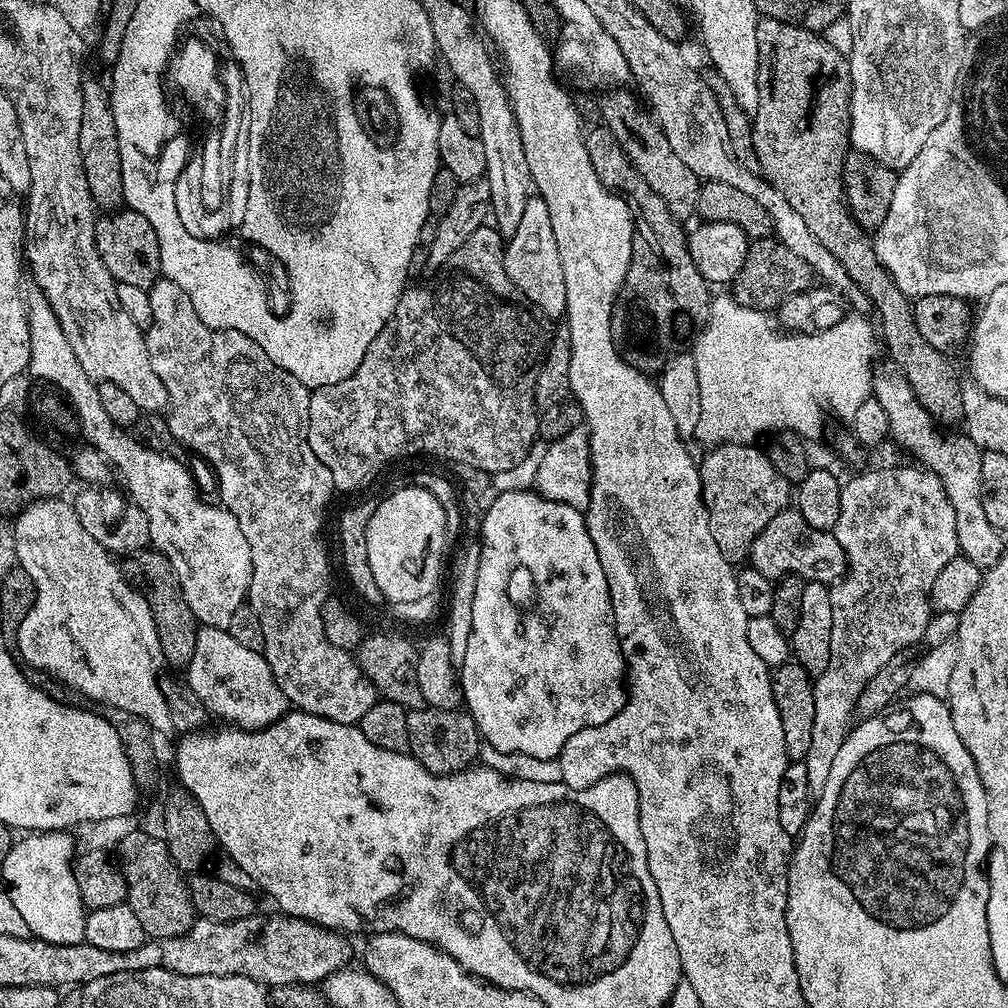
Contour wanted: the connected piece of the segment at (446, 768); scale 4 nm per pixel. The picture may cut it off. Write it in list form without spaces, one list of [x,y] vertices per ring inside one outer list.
[[[419,707],[409,709],[406,718],[409,753],[436,775],[458,772],[469,767],[475,761],[473,759],[479,748],[482,748],[482,737],[472,716],[462,708],[444,711],[441,708]]]

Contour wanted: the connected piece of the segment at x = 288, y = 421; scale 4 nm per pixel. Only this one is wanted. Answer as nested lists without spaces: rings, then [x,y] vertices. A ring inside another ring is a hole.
[[[161,278],[148,289],[148,297],[150,298],[152,323],[147,325],[144,341],[146,342],[146,350],[150,354],[150,366],[154,370],[154,374],[158,374],[158,378],[162,378],[162,382],[168,391],[170,407],[167,409],[166,417],[169,424],[169,434],[173,441],[177,440],[178,443],[185,444],[190,451],[197,452],[216,471],[216,480],[220,483],[219,503],[228,508],[230,514],[234,514],[234,518],[238,518],[238,526],[242,526],[242,534],[246,534],[246,542],[250,542],[252,577],[250,578],[246,602],[254,610],[254,614],[258,614],[258,622],[262,622],[262,638],[264,639],[262,651],[264,657],[268,659],[270,670],[274,674],[278,686],[282,686],[289,705],[293,709],[309,712],[322,718],[330,718],[330,722],[359,725],[362,714],[366,714],[366,710],[370,710],[370,706],[376,704],[378,688],[365,676],[364,669],[361,668],[355,655],[349,649],[339,648],[328,641],[322,626],[322,606],[330,596],[330,592],[328,592],[328,552],[324,549],[323,536],[324,511],[327,510],[332,496],[334,497],[334,489],[330,470],[326,470],[326,466],[322,466],[322,462],[308,445],[310,389],[298,378],[294,378],[294,374],[278,367],[268,357],[268,352],[262,350],[262,346],[258,346],[258,342],[246,338],[246,334],[238,334],[225,328],[206,326],[206,322],[202,322],[202,318],[198,318],[186,290],[182,290],[182,286],[178,286],[178,282]]]

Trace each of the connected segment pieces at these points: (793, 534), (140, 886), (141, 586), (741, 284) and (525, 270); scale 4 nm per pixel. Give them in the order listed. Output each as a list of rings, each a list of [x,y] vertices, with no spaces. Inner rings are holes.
[[[785,510],[774,518],[770,518],[766,530],[762,530],[762,534],[758,534],[758,538],[754,538],[750,553],[750,566],[754,570],[758,570],[758,574],[766,574],[766,578],[770,578],[774,582],[779,580],[781,576],[791,574],[800,576],[805,582],[831,585],[844,575],[848,567],[848,559],[842,550],[842,546],[838,546],[835,531],[823,532],[818,530],[814,526],[810,526],[810,522],[806,522],[806,518],[802,518],[800,512]]]
[[[128,832],[120,840],[120,856],[118,863],[121,872],[126,878],[128,887],[127,904],[132,907],[134,914],[138,914],[138,922],[142,922],[142,930],[148,938],[170,938],[181,936],[190,930],[190,926],[198,919],[198,913],[192,904],[192,898],[188,893],[188,881],[185,873],[176,867],[176,863],[170,858],[166,842],[159,836],[151,836],[148,832]]]
[[[155,550],[136,552],[122,560],[122,571],[128,583],[146,598],[146,606],[150,606],[150,614],[154,618],[154,626],[158,630],[160,645],[164,651],[165,661],[180,670],[187,669],[188,663],[194,658],[194,642],[198,631],[198,621],[186,606],[186,598],[180,589],[178,578],[174,574],[174,566]]]
[[[777,238],[762,240],[753,239],[748,246],[746,262],[742,262],[742,270],[732,279],[730,294],[742,306],[750,306],[759,312],[771,313],[778,309],[796,294],[813,287],[814,273],[810,266],[798,258],[789,247]]]
[[[538,194],[528,197],[526,210],[518,222],[518,230],[507,237],[504,246],[504,265],[510,282],[545,317],[564,316],[566,310],[566,278],[562,278],[562,258],[558,254],[558,242],[554,242],[554,230],[550,226],[550,210]]]

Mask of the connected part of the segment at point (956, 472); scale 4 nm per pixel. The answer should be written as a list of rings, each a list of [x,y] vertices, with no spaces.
[[[886,364],[873,371],[872,396],[886,413],[889,439],[902,449],[914,454],[929,472],[935,473],[946,490],[954,508],[955,529],[958,535],[959,553],[987,570],[1005,551],[1003,533],[989,521],[982,507],[982,458],[983,449],[962,432],[948,434],[940,429],[931,414],[921,403],[899,368]]]

